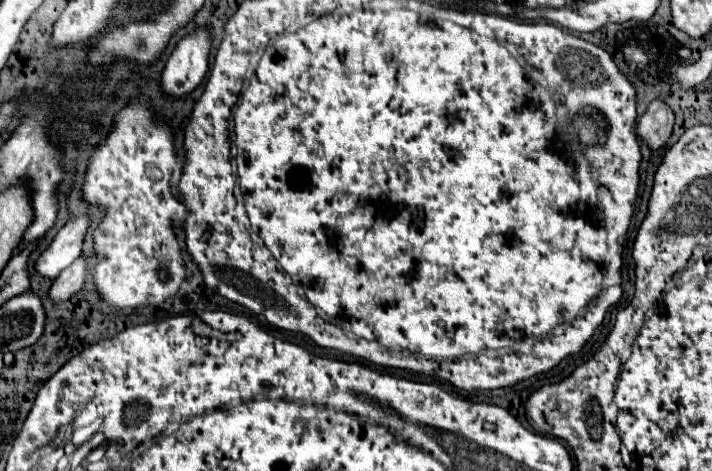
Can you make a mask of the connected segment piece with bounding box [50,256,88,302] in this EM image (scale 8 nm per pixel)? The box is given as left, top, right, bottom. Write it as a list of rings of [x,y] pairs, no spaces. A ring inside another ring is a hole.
[[[80,256],[76,258],[66,270],[60,272],[60,276],[54,280],[52,288],[50,288],[50,298],[54,302],[62,302],[68,300],[72,294],[76,294],[86,280],[86,258]]]

